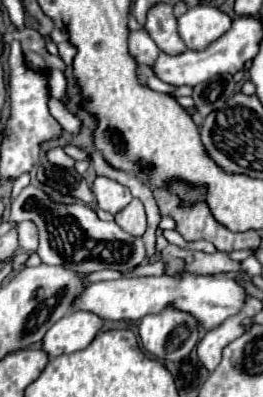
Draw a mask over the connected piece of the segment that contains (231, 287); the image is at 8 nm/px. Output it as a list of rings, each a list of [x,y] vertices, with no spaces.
[[[175,274],[175,276],[127,276],[109,282],[95,282],[85,288],[75,302],[75,310],[87,310],[103,320],[141,320],[145,314],[159,314],[165,306],[177,306],[181,312],[189,312],[205,330],[217,328],[225,318],[237,314],[245,306],[247,292],[233,274]]]

